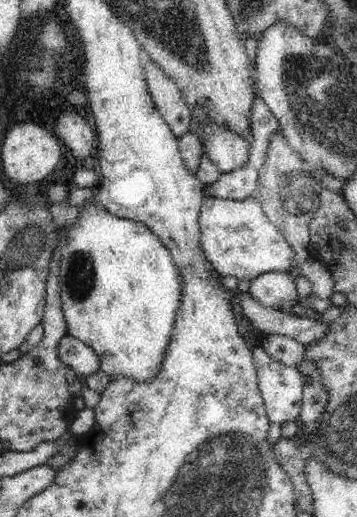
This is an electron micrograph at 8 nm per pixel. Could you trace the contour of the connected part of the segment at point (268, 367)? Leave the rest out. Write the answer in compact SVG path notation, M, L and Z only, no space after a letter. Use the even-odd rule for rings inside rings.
M261 346L254 347L252 358L256 367L256 379L259 382L260 397L264 400L265 413L272 425L282 425L297 421L303 399L303 386L305 382L300 373L293 366L273 359Z

